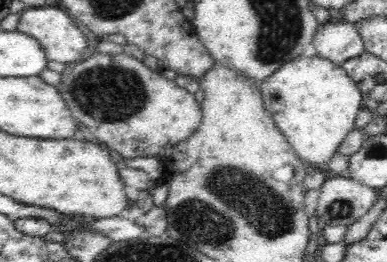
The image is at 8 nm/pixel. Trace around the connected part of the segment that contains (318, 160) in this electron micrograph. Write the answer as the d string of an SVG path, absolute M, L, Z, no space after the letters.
M301 55L297 59L283 63L282 67L259 85L266 110L287 138L287 142L298 153L298 157L308 168L328 169L330 158L338 152L339 145L345 141L345 136L356 128L355 118L364 106L362 92L355 81L347 76L346 69L318 55L315 57Z

